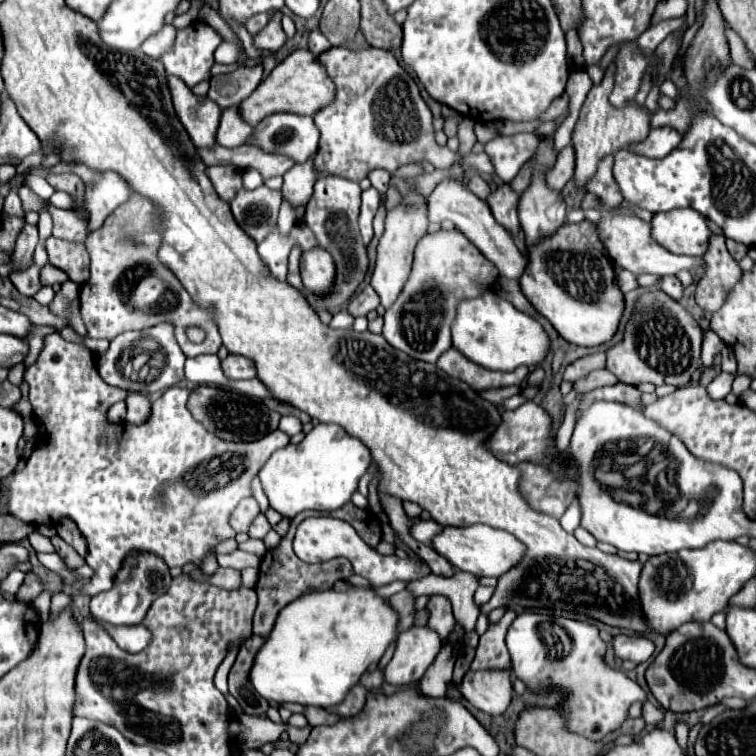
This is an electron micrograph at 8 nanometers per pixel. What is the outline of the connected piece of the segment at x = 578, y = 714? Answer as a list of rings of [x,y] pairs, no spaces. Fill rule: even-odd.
[[[522,613],[512,621],[506,645],[512,657],[512,673],[526,681],[534,693],[540,693],[546,685],[562,685],[566,689],[562,707],[566,713],[566,727],[592,741],[618,729],[628,717],[628,707],[632,703],[644,703],[648,699],[646,691],[636,681],[622,671],[610,669],[602,661],[606,643],[600,639],[596,625],[566,617]]]

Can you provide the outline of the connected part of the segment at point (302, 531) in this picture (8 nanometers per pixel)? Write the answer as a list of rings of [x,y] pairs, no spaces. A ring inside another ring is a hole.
[[[308,517],[308,519],[304,519],[296,531],[294,553],[306,563],[310,563],[310,553],[314,553],[314,557],[318,557],[320,561],[328,561],[334,557],[346,557],[352,561],[354,573],[368,579],[372,587],[382,587],[382,585],[388,585],[392,581],[412,581],[412,579],[424,577],[428,571],[428,565],[418,565],[410,557],[400,559],[396,555],[380,555],[376,549],[366,545],[360,539],[360,535],[346,521],[334,519],[334,517]],[[310,537],[312,537],[312,543],[310,543]]]

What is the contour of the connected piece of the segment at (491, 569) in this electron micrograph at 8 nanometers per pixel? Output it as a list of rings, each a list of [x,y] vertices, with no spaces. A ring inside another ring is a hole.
[[[472,525],[472,527],[444,527],[430,543],[430,547],[440,553],[444,559],[452,563],[454,569],[458,571],[468,571],[476,577],[500,577],[504,575],[510,567],[514,567],[520,559],[522,553],[526,551],[524,545],[510,533],[506,531],[496,531],[486,525]]]

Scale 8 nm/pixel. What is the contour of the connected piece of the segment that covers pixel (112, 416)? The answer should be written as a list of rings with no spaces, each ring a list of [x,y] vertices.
[[[120,401],[120,403],[116,403],[116,405],[112,405],[112,407],[108,409],[108,421],[110,421],[110,423],[120,423],[120,421],[124,421],[124,415],[126,415],[126,403],[124,403],[124,401]]]

